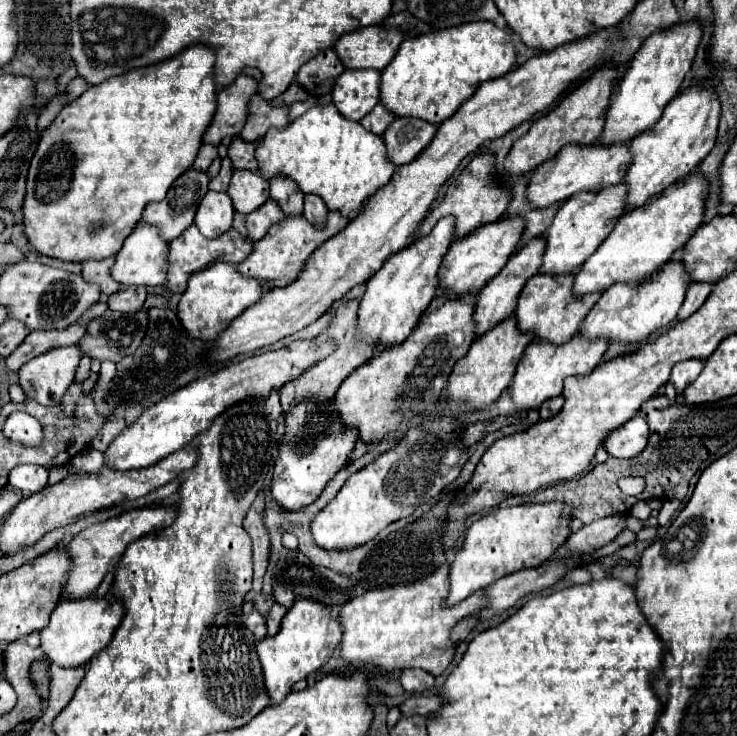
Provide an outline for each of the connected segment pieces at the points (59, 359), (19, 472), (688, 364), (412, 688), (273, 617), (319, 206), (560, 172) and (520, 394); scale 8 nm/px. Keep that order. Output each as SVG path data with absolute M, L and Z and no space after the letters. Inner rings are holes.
M79 344L51 348L21 366L19 384L25 394L39 404L57 404L61 394L73 382L81 356ZM27 384L31 384L33 390L27 390Z
M23 464L23 466L17 466L15 470L11 470L9 484L13 484L15 488L19 488L27 494L33 494L47 486L47 478L49 478L49 470L45 466Z
M683 360L673 366L669 382L673 384L677 394L681 394L699 376L699 372L703 370L703 362L705 360Z
M403 670L401 672L401 686L405 688L405 692L413 694L413 692L427 692L433 688L435 678L423 670Z
M273 604L271 612L269 612L269 616L267 616L267 630L269 630L269 636L273 636L273 634L279 632L279 628L281 628L281 620L283 620L285 614L287 614L287 608L285 608L285 606L281 606L281 604Z
M305 194L303 216L307 216L309 222L323 222L325 214L327 214L325 202L319 196L315 196L315 194Z
M565 146L551 160L541 164L531 176L525 190L525 198L533 208L547 208L569 200L579 192L599 192L603 188L623 182L623 170L627 170L627 146Z
M571 338L571 342L563 346L543 346L543 342L531 342L517 364L513 376L513 388L509 386L509 394L513 396L513 404L521 410L539 408L545 400L559 396L563 390L563 380L567 376L587 376L601 362L607 346L603 342L579 342L579 338Z

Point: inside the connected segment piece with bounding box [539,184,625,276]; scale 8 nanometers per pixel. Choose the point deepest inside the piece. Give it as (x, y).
(579, 225)

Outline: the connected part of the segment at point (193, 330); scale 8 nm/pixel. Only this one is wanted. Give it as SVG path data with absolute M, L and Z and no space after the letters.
M219 260L209 268L195 272L189 278L187 290L179 300L177 314L183 326L187 326L189 334L195 334L195 338L203 338L203 340L215 340L219 334L223 334L223 330L227 330L233 318L243 314L249 306L257 304L263 294L265 294L263 282L259 282L257 278L247 278L239 274L239 270L233 264Z

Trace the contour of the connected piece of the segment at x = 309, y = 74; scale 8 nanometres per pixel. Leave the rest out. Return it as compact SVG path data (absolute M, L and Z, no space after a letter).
M327 48L327 50L323 50L323 54L317 54L311 62L307 62L299 68L297 82L311 96L323 96L333 90L333 84L343 70L345 70L345 66L339 60L337 52L333 48Z

